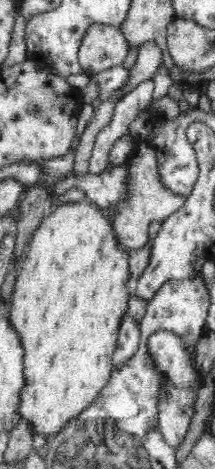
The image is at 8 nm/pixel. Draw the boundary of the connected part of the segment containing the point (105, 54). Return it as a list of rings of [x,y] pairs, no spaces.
[[[91,23],[82,37],[78,60],[87,74],[98,74],[122,64],[130,46],[119,27],[106,23]]]

